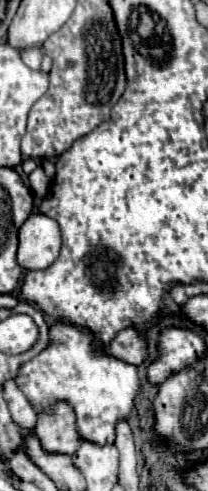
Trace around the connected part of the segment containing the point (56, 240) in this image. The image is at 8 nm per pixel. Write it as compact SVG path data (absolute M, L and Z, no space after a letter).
M41 213L31 215L19 231L17 263L23 269L45 269L49 267L61 249L61 233L55 219Z

